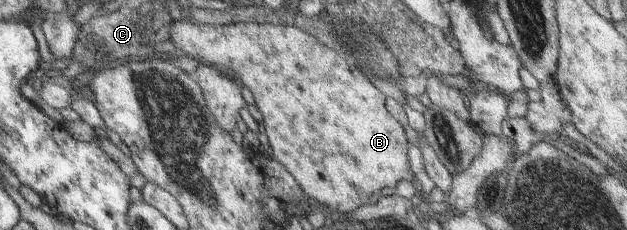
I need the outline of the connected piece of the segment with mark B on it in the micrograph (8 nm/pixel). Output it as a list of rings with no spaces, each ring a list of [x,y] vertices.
[[[194,21],[190,23],[175,23],[172,29],[169,29],[170,35],[174,35],[174,41],[178,44],[178,49],[181,54],[189,55],[192,58],[203,60],[212,65],[224,65],[241,77],[241,82],[245,84],[256,101],[256,105],[262,109],[263,121],[265,129],[269,136],[271,147],[273,148],[273,156],[278,163],[284,165],[284,169],[293,175],[300,185],[302,191],[306,193],[310,199],[322,203],[328,209],[334,211],[351,212],[356,211],[362,205],[368,205],[370,197],[376,195],[382,189],[395,189],[396,185],[404,179],[404,181],[412,180],[415,177],[412,173],[412,165],[410,164],[410,155],[408,155],[408,141],[404,135],[402,125],[390,115],[386,109],[386,96],[378,88],[376,88],[367,76],[362,75],[362,72],[357,67],[353,67],[350,61],[345,56],[342,56],[334,48],[327,46],[324,42],[318,41],[316,37],[308,31],[298,29],[297,27],[286,27],[284,25],[276,24],[258,24],[252,22],[240,22],[239,24],[198,24]]]

